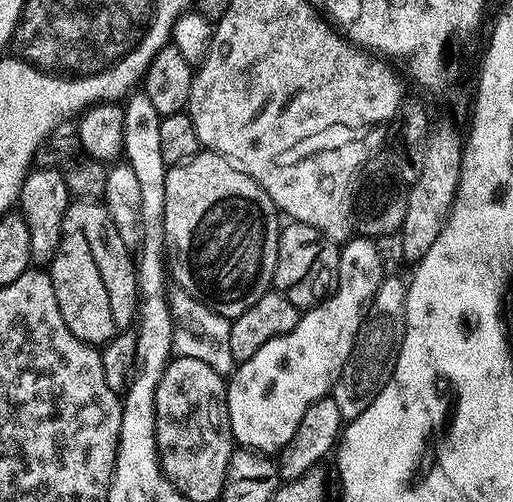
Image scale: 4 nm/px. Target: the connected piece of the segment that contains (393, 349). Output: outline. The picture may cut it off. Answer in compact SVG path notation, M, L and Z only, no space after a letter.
M385 277L378 285L378 293L369 305L368 312L364 314L364 320L356 334L354 349L330 392L334 405L338 405L338 413L342 413L346 421L356 419L358 413L366 413L374 397L382 393L382 389L394 373L404 336L404 306L407 292L403 278L400 280Z

